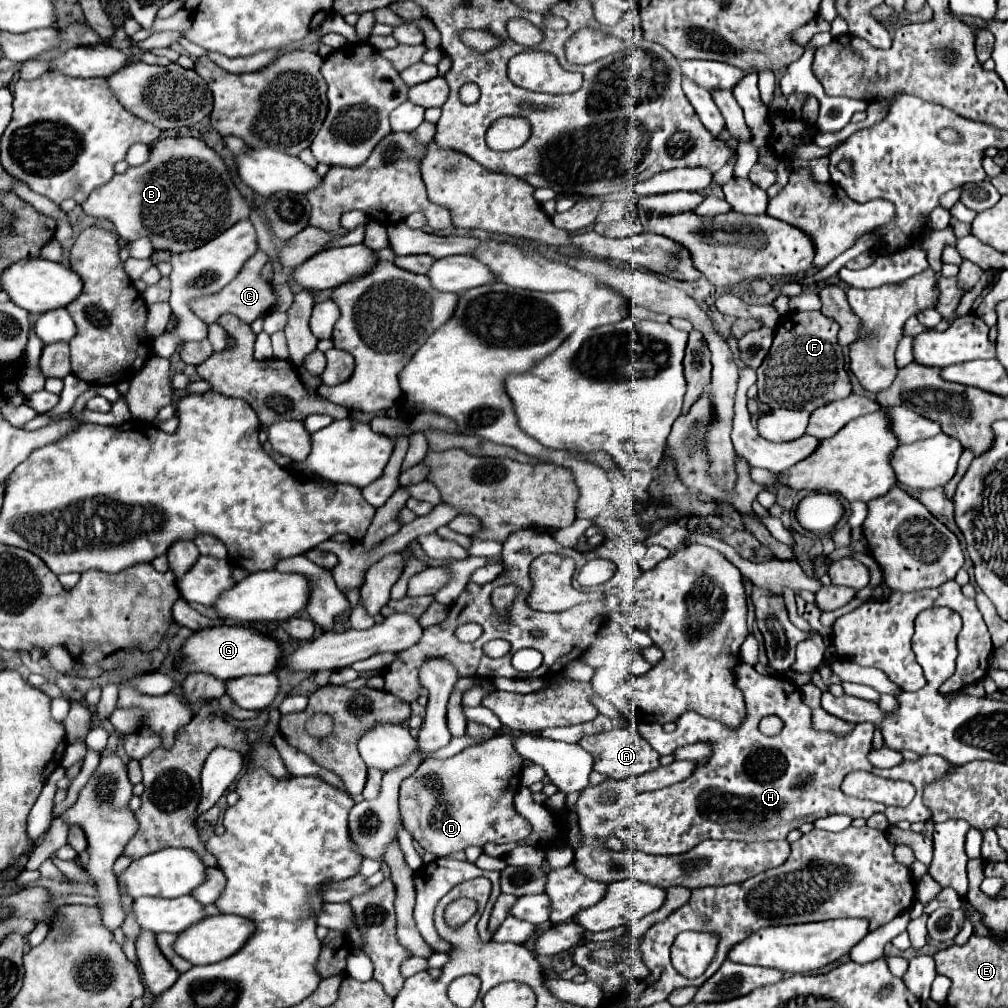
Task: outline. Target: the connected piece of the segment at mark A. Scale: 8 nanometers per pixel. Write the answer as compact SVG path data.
M620 727L620 729L612 729L608 733L598 733L598 735L590 735L590 737L582 737L580 739L580 747L586 749L588 753L592 753L592 757L596 759L596 771L610 777L610 779L628 779L628 777L638 777L644 775L648 771L654 771L660 767L660 755L652 749L652 745L642 739L642 735L638 733L636 727Z

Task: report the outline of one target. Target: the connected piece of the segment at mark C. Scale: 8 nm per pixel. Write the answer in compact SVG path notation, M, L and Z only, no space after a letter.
M258 251L254 257L250 257L250 261L246 261L246 265L242 267L240 275L230 283L226 285L222 291L218 293L212 293L212 295L204 295L204 297L196 297L192 299L188 305L190 309L208 325L216 323L216 319L222 315L222 313L234 313L238 315L242 321L246 323L254 323L258 317L266 315L266 313L272 313L274 305L276 305L276 293L270 285L270 281L262 279L262 267L268 263L268 255L264 251Z

